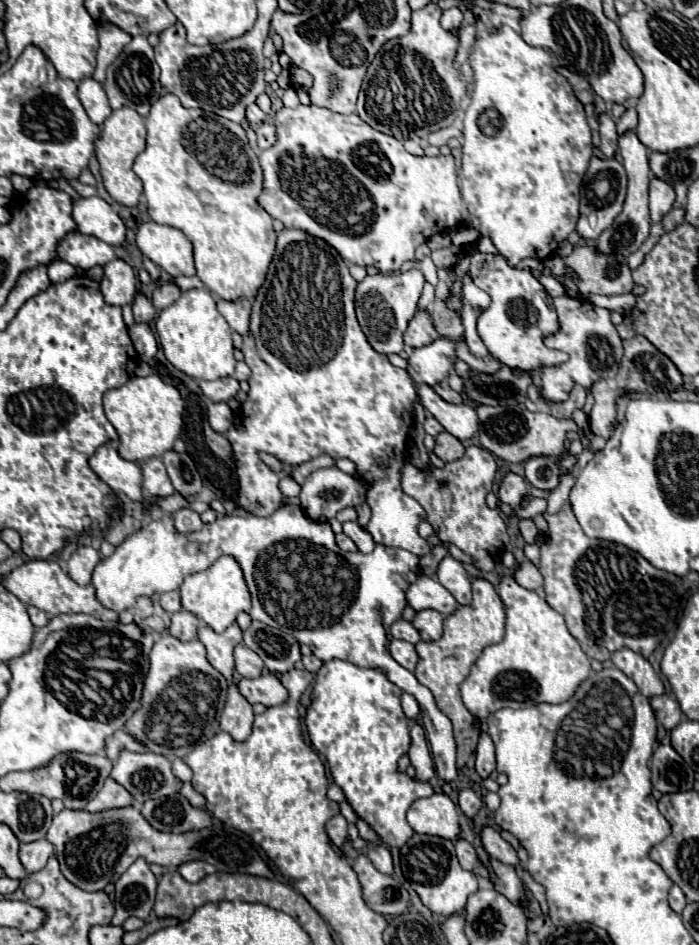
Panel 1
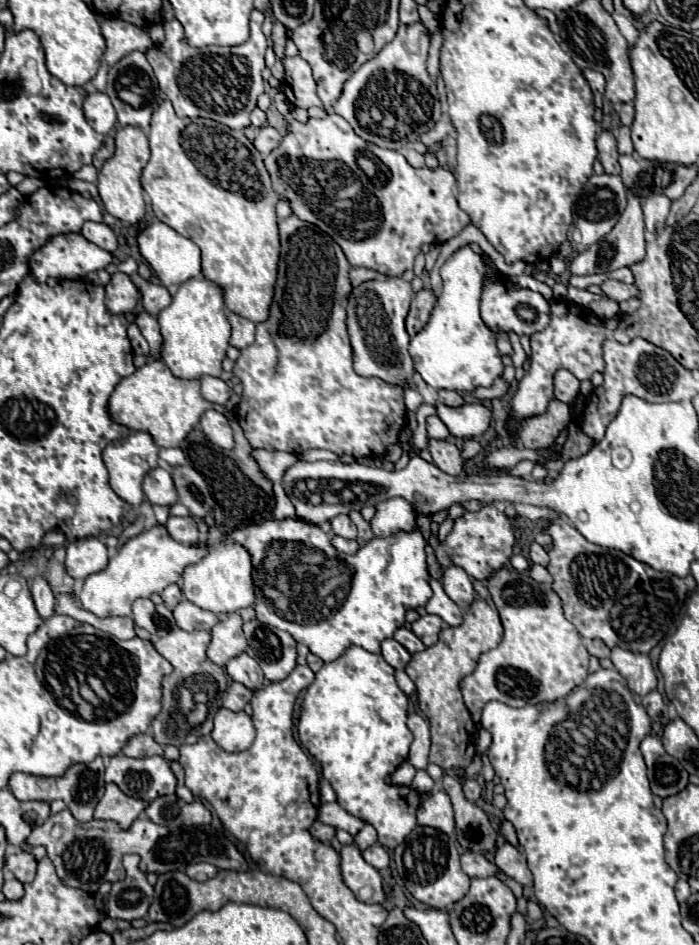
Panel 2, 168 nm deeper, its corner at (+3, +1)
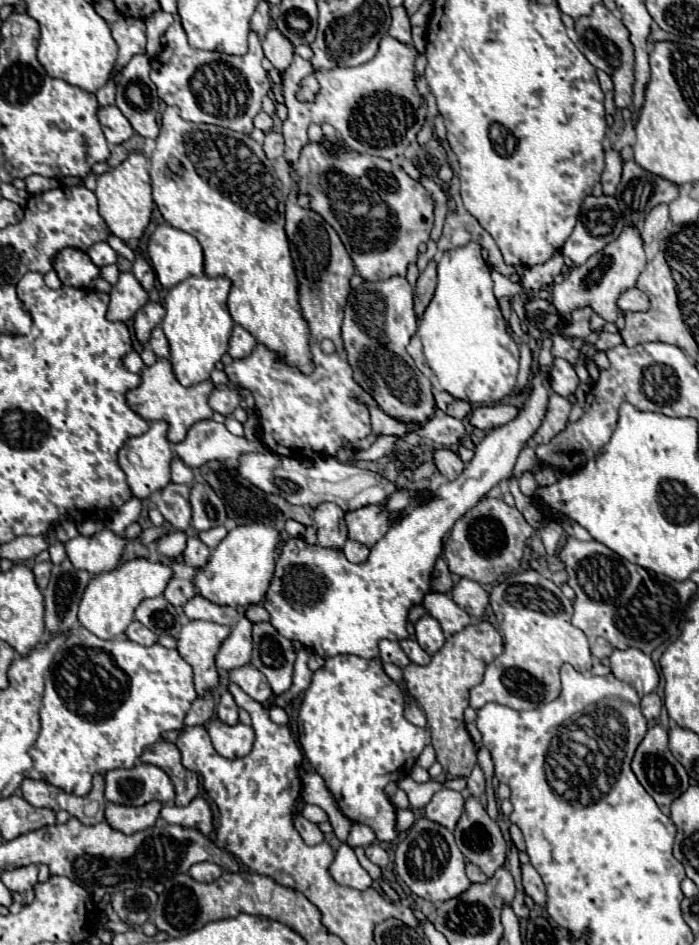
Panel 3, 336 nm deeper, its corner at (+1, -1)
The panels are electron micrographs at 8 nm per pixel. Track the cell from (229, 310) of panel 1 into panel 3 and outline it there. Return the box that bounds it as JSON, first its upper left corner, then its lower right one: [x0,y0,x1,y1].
[229,324,257,358]

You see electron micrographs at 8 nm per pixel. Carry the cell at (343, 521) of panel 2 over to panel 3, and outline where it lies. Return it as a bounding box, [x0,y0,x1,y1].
[313,504,347,548]

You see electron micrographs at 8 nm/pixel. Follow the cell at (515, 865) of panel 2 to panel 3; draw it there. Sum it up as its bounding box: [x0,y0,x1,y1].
[521,864,545,904]

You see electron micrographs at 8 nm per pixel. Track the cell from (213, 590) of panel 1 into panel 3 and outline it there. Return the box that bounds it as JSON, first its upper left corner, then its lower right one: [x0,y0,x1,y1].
[195,524,279,608]

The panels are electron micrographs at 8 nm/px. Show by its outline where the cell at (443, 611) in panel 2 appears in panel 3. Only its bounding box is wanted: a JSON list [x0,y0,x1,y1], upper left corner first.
[423,592,471,636]

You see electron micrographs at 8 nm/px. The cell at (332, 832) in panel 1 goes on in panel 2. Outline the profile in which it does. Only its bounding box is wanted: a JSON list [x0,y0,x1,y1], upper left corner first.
[309,820,335,844]

